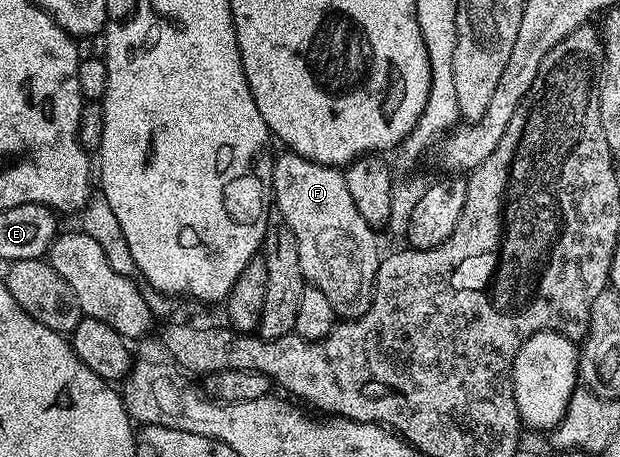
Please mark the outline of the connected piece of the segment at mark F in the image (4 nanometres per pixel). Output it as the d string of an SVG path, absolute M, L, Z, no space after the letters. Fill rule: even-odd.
M284 153L285 155L277 155L273 160L273 203L275 204L276 214L283 217L283 221L291 229L291 233L295 233L297 244L299 245L299 265L301 272L305 278L306 284L319 288L323 294L327 296L327 301L331 301L331 305L335 309L335 313L342 320L357 319L361 315L367 313L367 309L373 300L373 282L377 276L377 265L379 262L379 254L377 255L377 239L374 228L367 225L367 221L363 221L363 213L359 213L359 209L355 209L355 201L351 198L351 193L347 190L347 181L344 174L338 168L328 167L327 165L319 165L315 161L311 161L302 155L292 153Z

